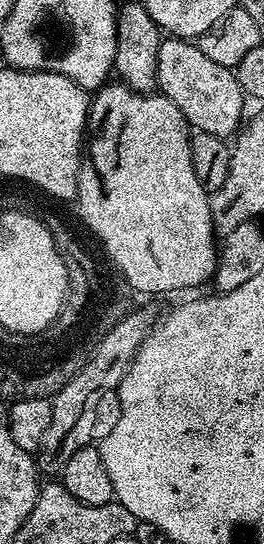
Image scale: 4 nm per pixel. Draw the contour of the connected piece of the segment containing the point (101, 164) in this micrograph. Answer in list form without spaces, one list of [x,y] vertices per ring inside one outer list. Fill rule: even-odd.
[[[107,82],[93,93],[90,101],[88,128],[92,133],[88,140],[88,163],[78,174],[76,205],[78,204],[78,212],[82,215],[83,222],[94,231],[95,238],[106,247],[111,262],[122,271],[123,278],[138,292],[178,292],[181,288],[198,288],[205,280],[207,283],[218,266],[216,240],[214,244],[216,229],[210,213],[208,190],[202,185],[200,178],[196,178],[190,149],[192,128],[187,124],[184,114],[180,114],[178,107],[166,96],[136,92],[124,82]]]

